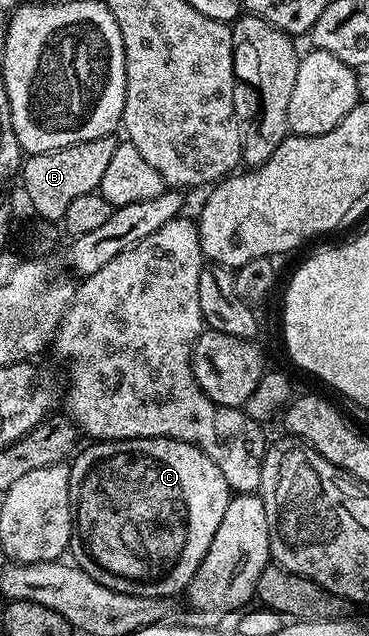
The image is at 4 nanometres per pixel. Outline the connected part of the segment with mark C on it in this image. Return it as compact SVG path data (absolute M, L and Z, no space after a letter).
M110 439L89 446L93 447L87 448L81 456L78 454L69 467L69 497L73 501L72 562L99 581L99 585L107 585L107 589L112 591L156 599L180 596L180 591L182 594L195 577L207 549L211 549L215 529L219 529L219 521L223 521L223 513L227 513L231 492L223 473L219 473L219 465L215 465L215 461L211 461L211 457L207 457L207 453L200 451L194 443L178 439Z

